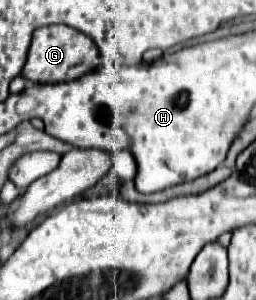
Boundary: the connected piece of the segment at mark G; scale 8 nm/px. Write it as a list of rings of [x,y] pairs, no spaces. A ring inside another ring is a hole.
[[[64,24],[38,28],[32,36],[32,44],[28,50],[26,66],[22,68],[22,76],[26,76],[32,82],[66,82],[98,68],[102,64],[102,56],[96,44],[88,36],[74,36],[74,34],[84,34],[84,32]]]

